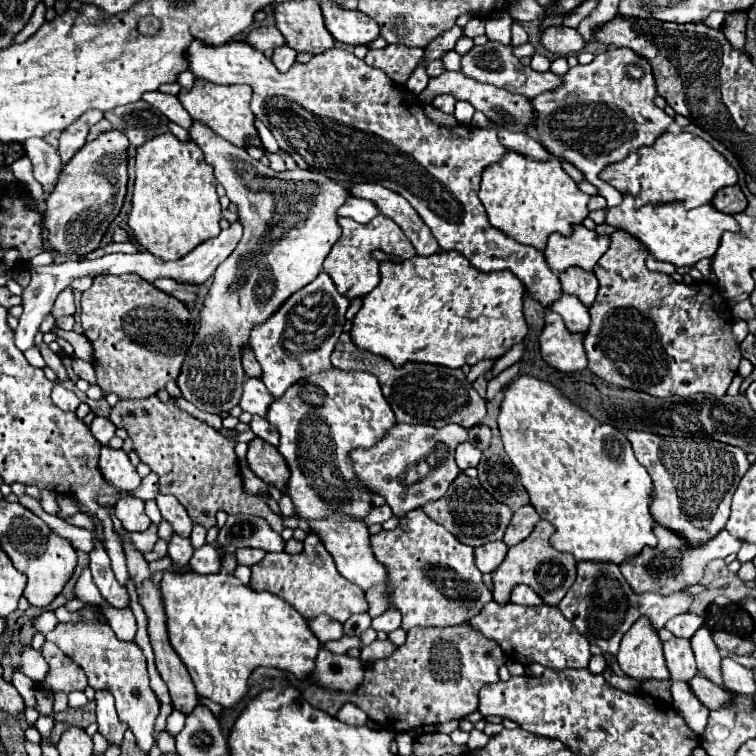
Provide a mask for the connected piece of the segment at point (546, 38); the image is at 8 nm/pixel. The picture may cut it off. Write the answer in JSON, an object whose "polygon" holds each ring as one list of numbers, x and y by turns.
{"polygon":[[563,25,547,27,541,41,543,41,545,49,549,49,551,53,557,53,557,55,573,55,587,47,587,43,583,43,583,37,579,35,577,29,569,29]]}

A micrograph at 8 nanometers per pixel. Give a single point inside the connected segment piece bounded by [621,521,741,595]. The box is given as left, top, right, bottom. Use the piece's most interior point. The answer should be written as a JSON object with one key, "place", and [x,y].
{"place":[673,565]}

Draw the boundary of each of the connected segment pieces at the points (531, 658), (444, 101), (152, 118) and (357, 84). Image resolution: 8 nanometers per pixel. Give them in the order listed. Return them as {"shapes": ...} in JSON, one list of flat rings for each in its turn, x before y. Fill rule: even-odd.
{"shapes":[[[489,601,475,619,469,623,479,633,483,633,487,639,493,639,501,645,505,655,513,661,519,661,521,665,541,663,543,667,551,669,567,669,567,667,587,667,591,653,589,653,589,641,575,631,575,625,563,617,563,613,553,605,539,605,539,607,525,607,515,603,493,603]],[[439,95,433,99,433,107,437,107,443,113,453,113,455,109,455,99,451,95]],[[135,101,117,107,115,111,107,111,105,119,111,121,115,129,123,131,133,147,139,147,147,139,169,131,169,119,159,109,151,107,147,101]],[[193,39,185,59,189,71,195,77,219,85,251,85,253,113,269,127,279,147,287,151,301,169,321,173,339,183,369,181,397,191,415,207,415,211,435,235,441,249,459,251,471,261,473,267,481,271,513,271,523,281,527,291,533,293,533,297,547,307,559,299,559,277,549,269,543,253,535,247,515,243,515,239,503,235,503,231,497,231,497,227,491,227,485,207,477,197,481,171,489,163,499,161,505,153,505,147,497,139,501,127,493,119,489,119,489,127,485,129,479,129,475,125,459,125,453,129,433,125,425,117,423,107,417,103,419,99,411,91,401,91,401,85,391,81,385,71,367,65,351,51,339,47,333,47,323,55,315,55,309,63,295,61,285,73,277,71,261,51,245,41,227,41,221,47,211,47,207,43,199,43,199,39]]]}

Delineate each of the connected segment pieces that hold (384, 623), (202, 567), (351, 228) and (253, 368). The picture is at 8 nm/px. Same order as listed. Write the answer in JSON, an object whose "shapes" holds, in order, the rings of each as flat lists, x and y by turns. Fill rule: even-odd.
{"shapes":[[[387,607,385,615,375,617,373,623,371,623,371,627,373,627,375,631,391,633,391,631,395,631,395,629,401,627,401,615,399,615,399,611,395,611,395,607]],[[205,543,199,549,195,549,189,565,197,573,219,573,221,571,221,557,213,545]],[[377,215,367,225,359,225,353,219,341,217,339,225,343,229,343,235,339,237,339,241,333,245,331,253,327,255,327,259,323,263,323,271,327,271,331,275,335,287,349,299,367,295,379,283,379,263,371,257,373,249,387,251,389,255,397,255,401,259,411,259,415,255,415,247,411,247,411,241,407,239,407,235,403,235,403,231,399,231,399,225,391,223,391,219,387,219,385,215]],[[243,347,243,369,247,373,247,377,261,377,261,367,253,355,253,351,249,347]]]}

